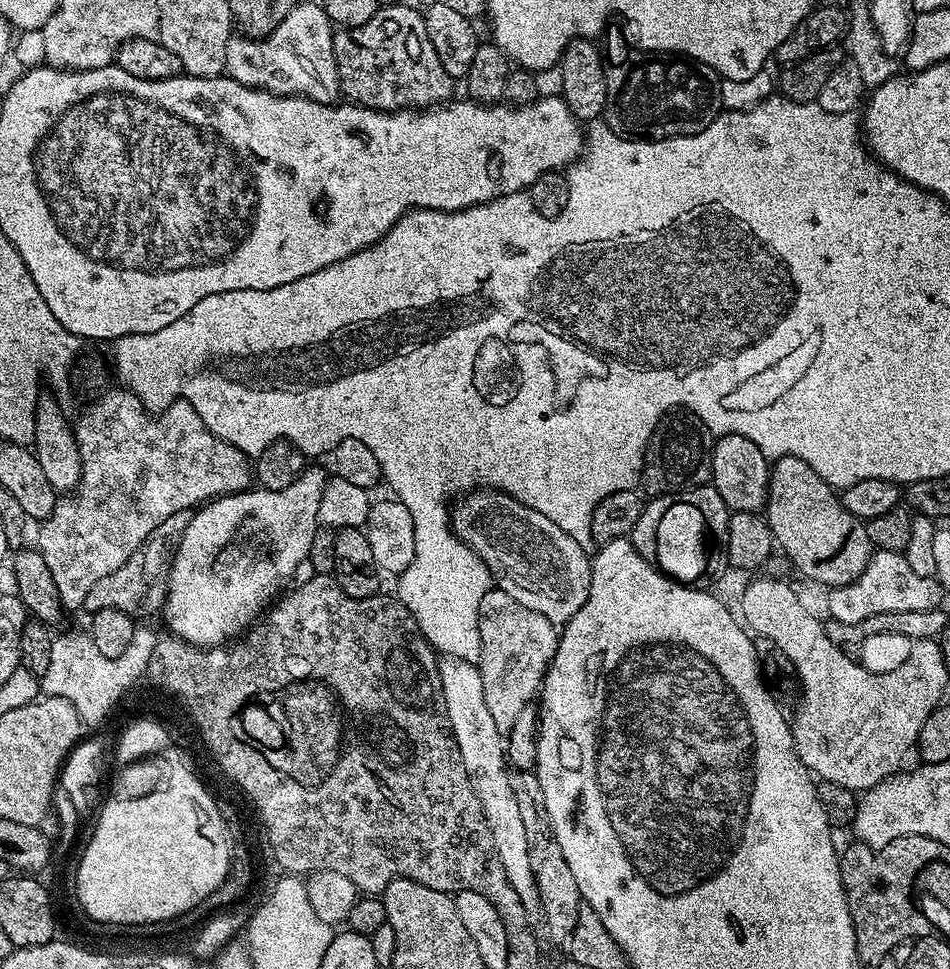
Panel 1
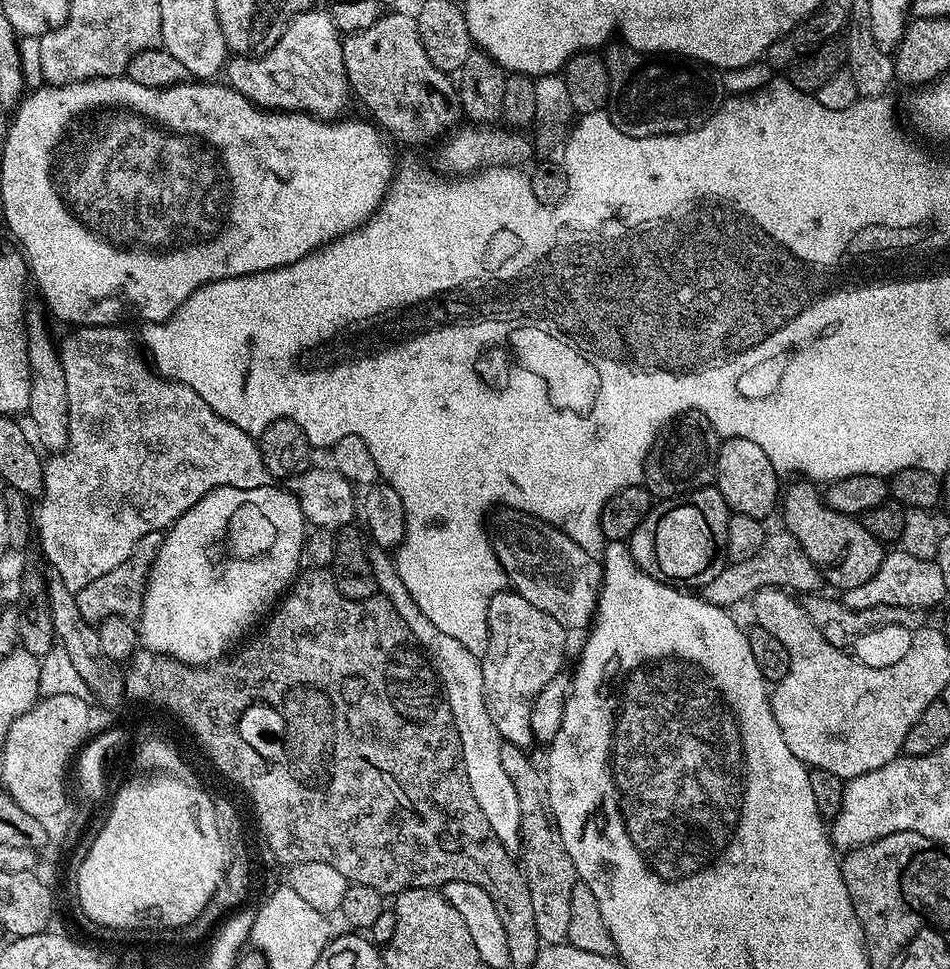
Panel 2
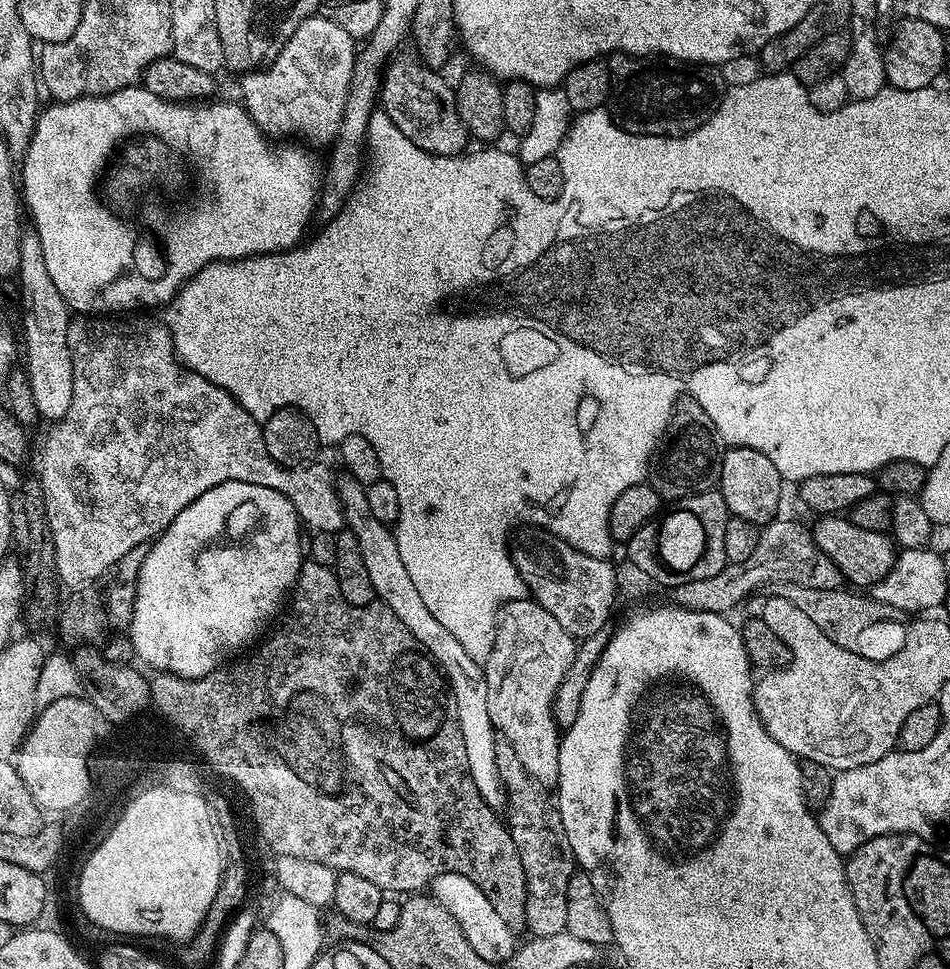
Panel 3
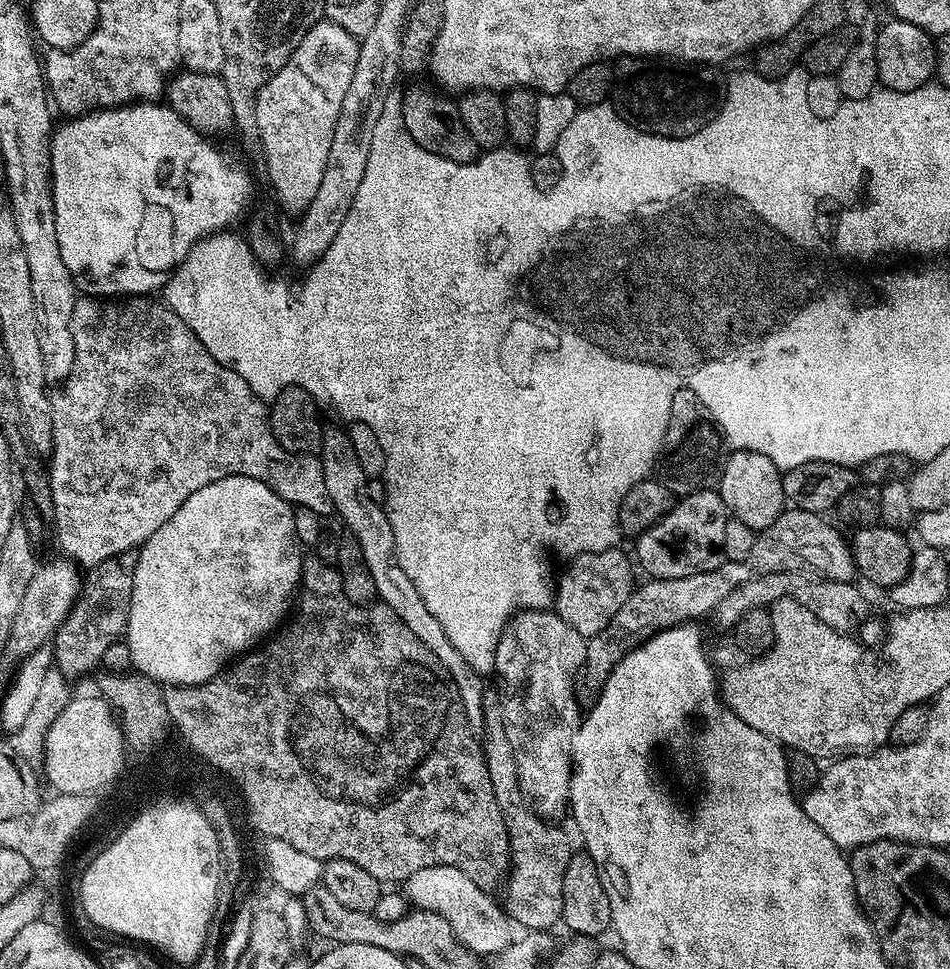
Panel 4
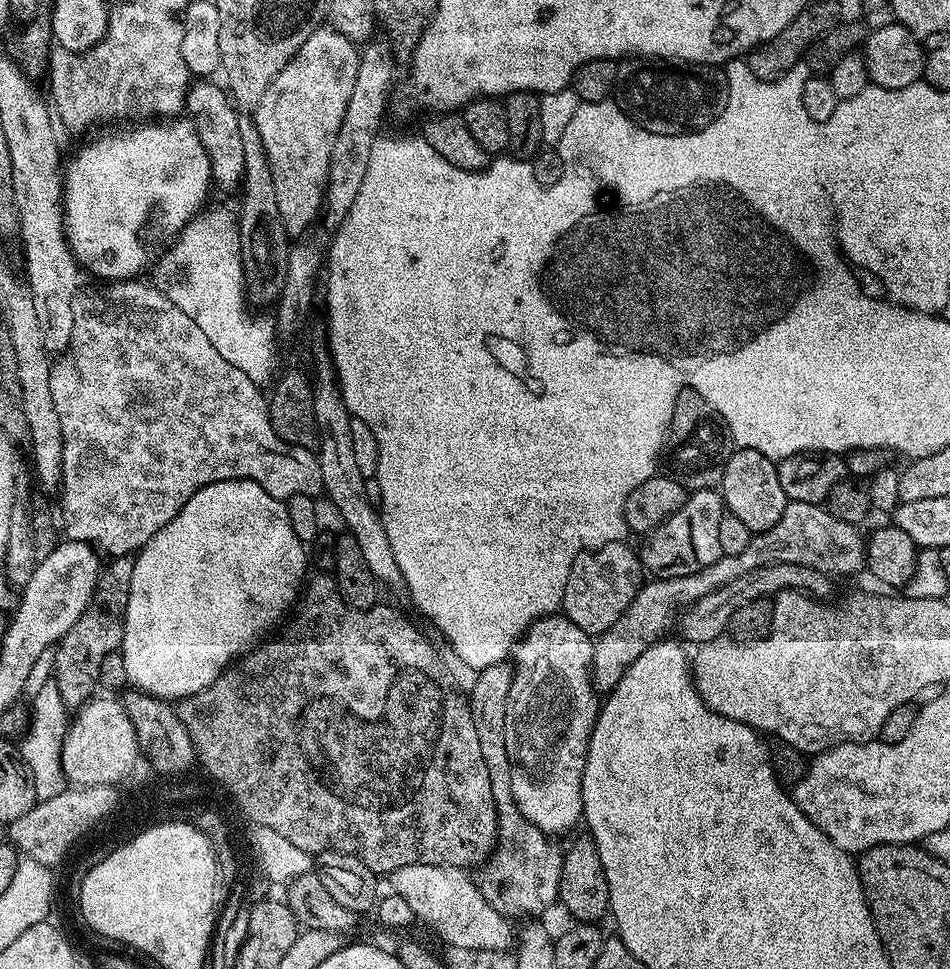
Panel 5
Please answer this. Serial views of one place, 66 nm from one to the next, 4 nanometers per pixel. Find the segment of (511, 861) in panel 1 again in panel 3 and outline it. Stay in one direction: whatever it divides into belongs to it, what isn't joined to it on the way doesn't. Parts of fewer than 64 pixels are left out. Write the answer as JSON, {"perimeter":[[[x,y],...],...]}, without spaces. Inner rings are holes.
{"perimeter":[[[344,474],[337,479],[336,492],[342,502],[347,531],[352,532],[354,538],[358,538],[358,550],[362,554],[362,562],[366,562],[367,572],[370,573],[370,582],[374,585],[376,600],[381,604],[390,606],[390,610],[394,610],[394,614],[398,614],[400,621],[406,625],[406,630],[410,630],[410,634],[414,634],[420,647],[436,661],[445,680],[448,681],[448,687],[458,710],[458,726],[462,730],[462,742],[466,742],[468,769],[471,777],[474,778],[474,784],[478,786],[478,794],[482,794],[484,803],[490,805],[491,808],[503,809],[506,804],[506,793],[504,783],[500,781],[498,774],[498,762],[494,762],[494,746],[498,739],[498,733],[495,726],[490,722],[490,706],[486,706],[486,678],[483,667],[478,662],[474,662],[474,658],[470,658],[470,654],[466,654],[466,650],[462,650],[458,638],[454,638],[454,634],[450,634],[450,630],[446,630],[446,626],[442,626],[442,622],[438,622],[438,618],[434,618],[434,614],[430,614],[426,602],[422,602],[422,597],[418,595],[414,581],[410,579],[410,573],[406,571],[406,566],[402,566],[402,554],[398,554],[395,531],[387,523],[374,518],[373,511],[370,510],[367,501],[367,487],[357,482],[355,477]]]}

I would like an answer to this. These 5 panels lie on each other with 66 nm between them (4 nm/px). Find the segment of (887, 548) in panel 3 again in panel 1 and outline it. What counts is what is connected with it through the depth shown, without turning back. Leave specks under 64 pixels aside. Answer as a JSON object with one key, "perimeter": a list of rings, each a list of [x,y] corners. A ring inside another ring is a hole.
{"perimeter":[[[783,456],[771,465],[768,474],[768,502],[766,519],[775,547],[788,555],[788,560],[808,580],[816,584],[825,584],[825,589],[841,588],[858,578],[870,562],[874,551],[870,534],[866,534],[866,523],[850,514],[842,506],[837,489],[828,484],[802,458]]]}

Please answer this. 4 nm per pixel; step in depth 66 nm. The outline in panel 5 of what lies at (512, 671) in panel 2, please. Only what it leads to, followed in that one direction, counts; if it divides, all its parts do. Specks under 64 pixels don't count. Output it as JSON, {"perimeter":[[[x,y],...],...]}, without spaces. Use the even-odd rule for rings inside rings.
{"perimeter":[[[553,614],[535,620],[514,649],[514,671],[504,719],[504,745],[512,762],[512,793],[522,815],[546,834],[568,832],[582,820],[582,774],[588,757],[588,739],[601,706],[593,683],[593,643],[593,637],[574,621],[563,614]]]}

